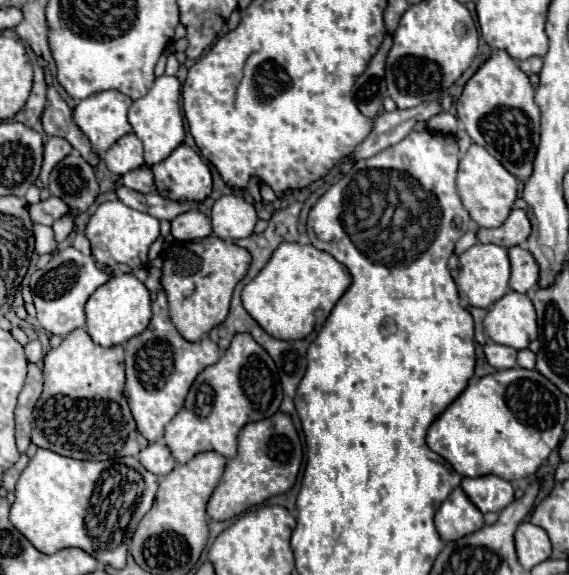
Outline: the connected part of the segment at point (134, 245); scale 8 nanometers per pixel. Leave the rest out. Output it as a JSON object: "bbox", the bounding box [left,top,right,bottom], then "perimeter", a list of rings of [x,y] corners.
{"bbox":[85,200,162,296],"perimeter":[[[109,200],[99,204],[97,212],[91,216],[87,228],[85,228],[85,236],[91,240],[91,248],[93,248],[93,256],[99,264],[127,264],[131,268],[145,268],[148,271],[148,277],[144,282],[148,290],[153,296],[162,290],[161,286],[161,270],[151,265],[147,252],[149,246],[159,238],[159,220],[133,210],[129,206],[125,206],[121,200]]]}

